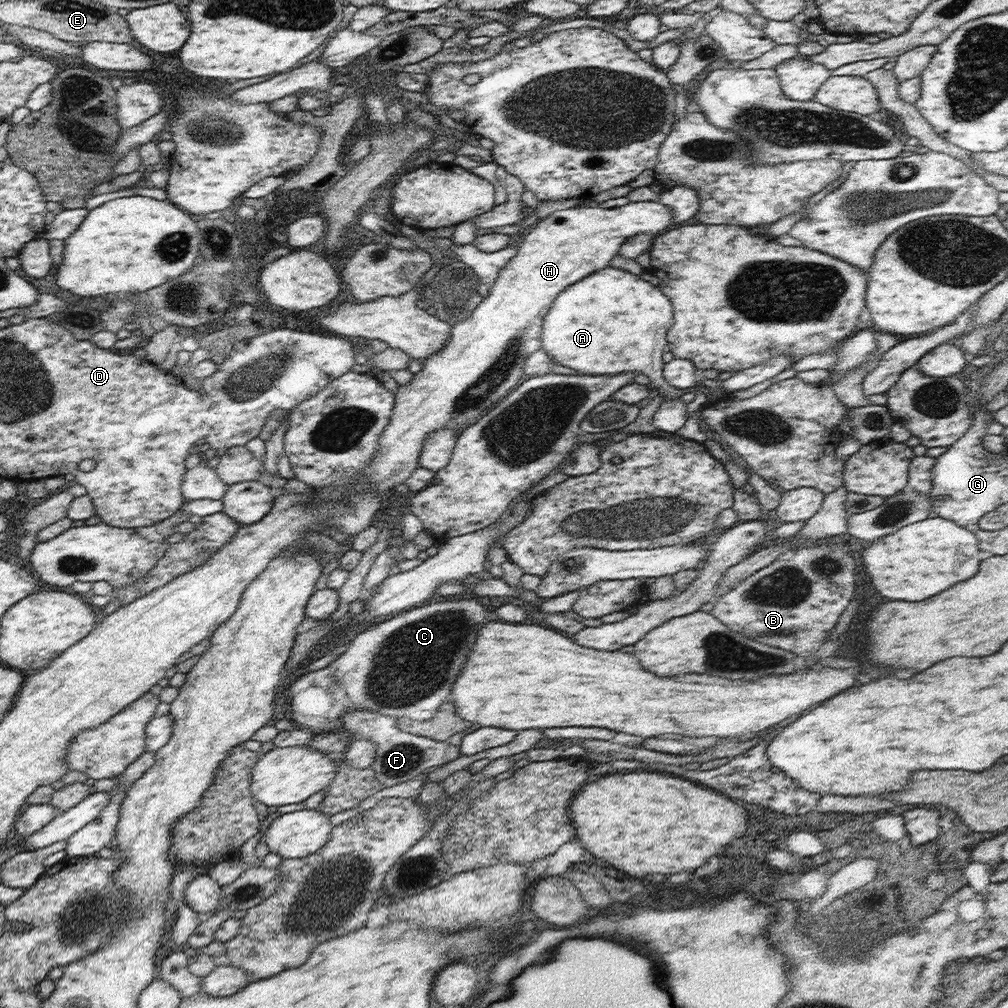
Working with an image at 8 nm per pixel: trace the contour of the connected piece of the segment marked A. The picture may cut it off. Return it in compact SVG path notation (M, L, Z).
M607 266L589 274L564 289L556 298L550 312L543 320L541 347L554 358L558 365L578 370L580 374L620 374L620 372L638 372L651 380L659 394L665 394L666 401L682 396L687 390L670 386L663 377L662 354L666 342L666 332L672 326L672 306L670 300L650 282L642 280L640 275L623 269Z

